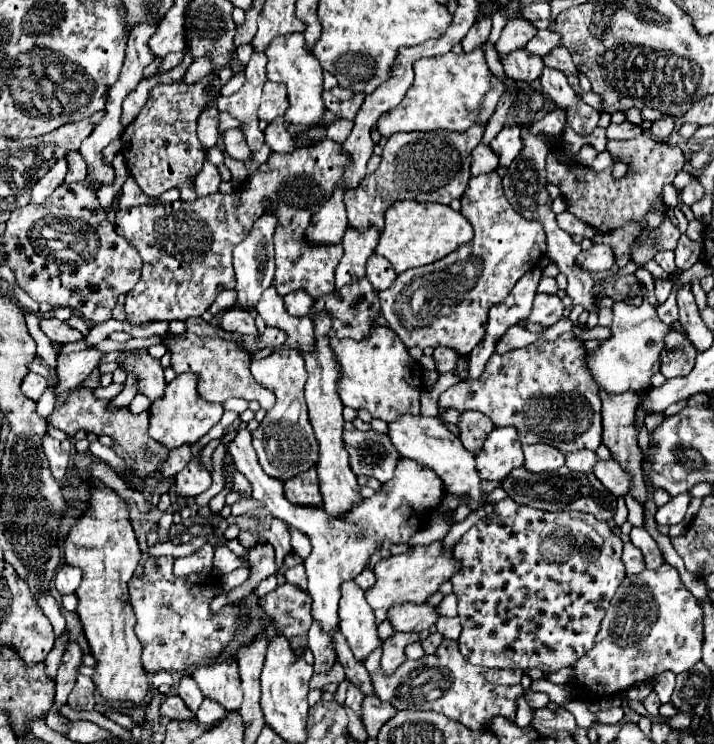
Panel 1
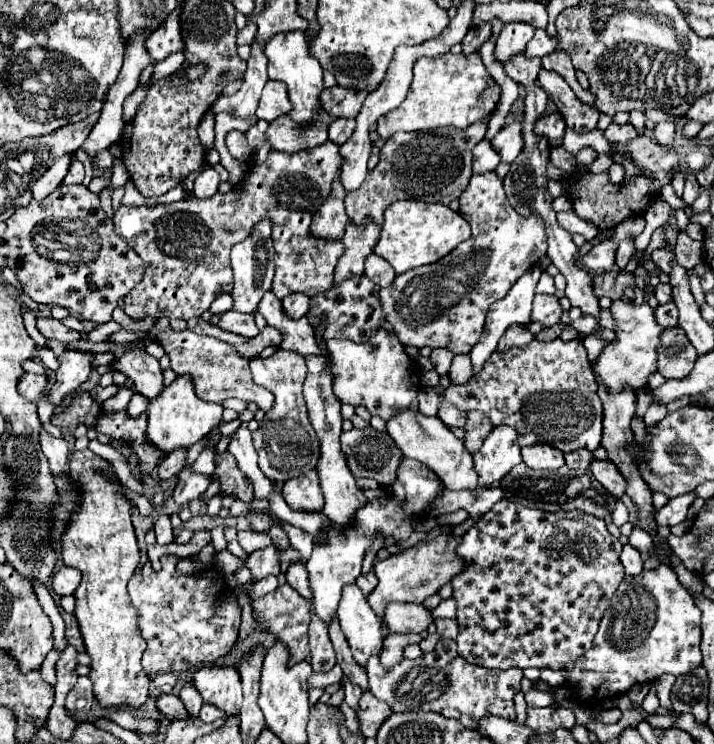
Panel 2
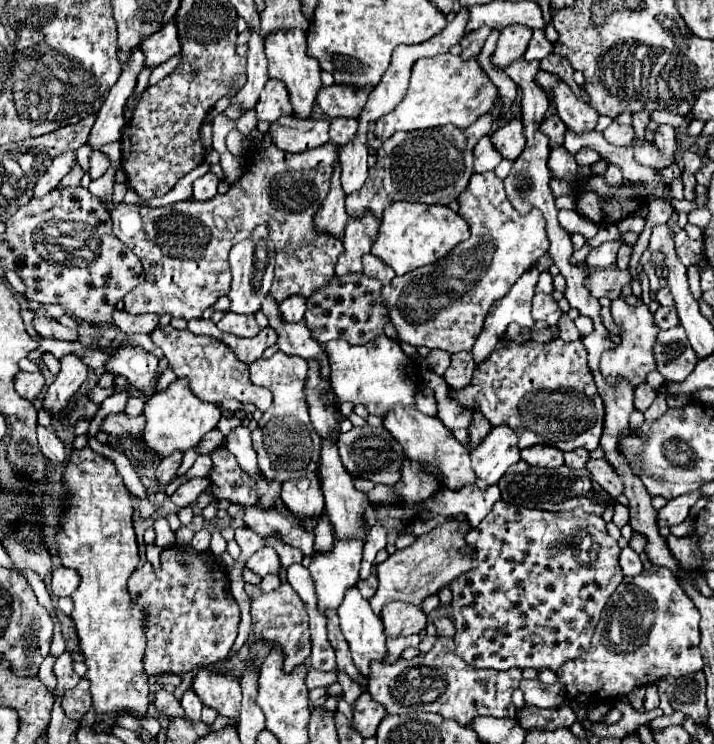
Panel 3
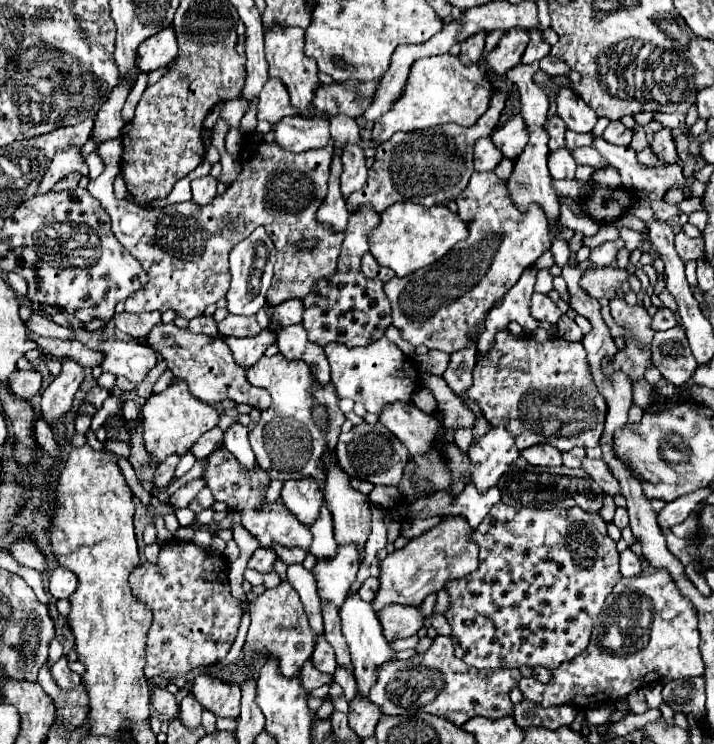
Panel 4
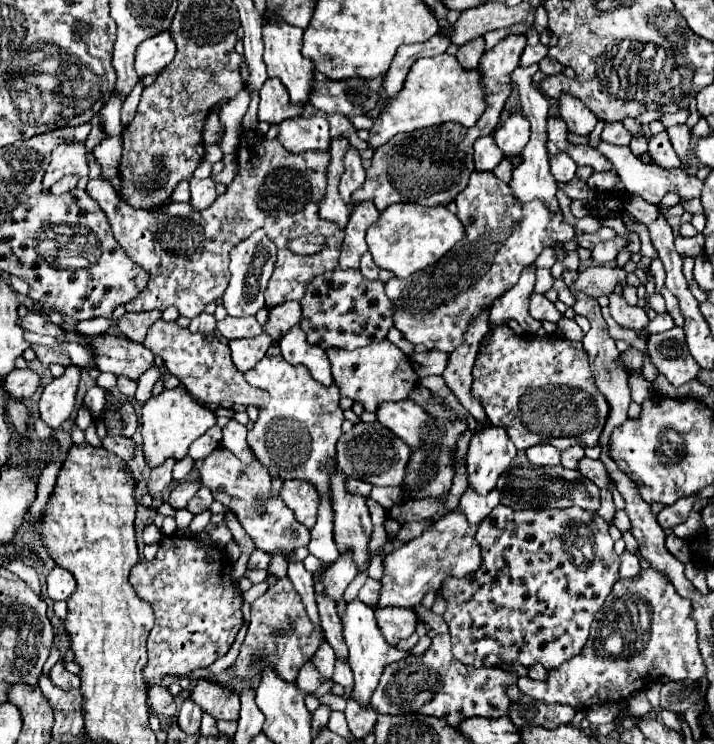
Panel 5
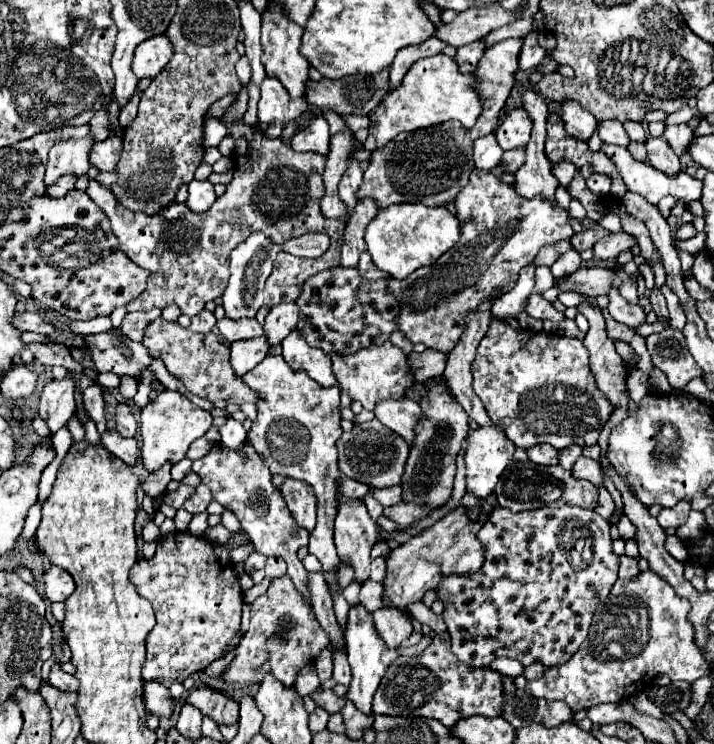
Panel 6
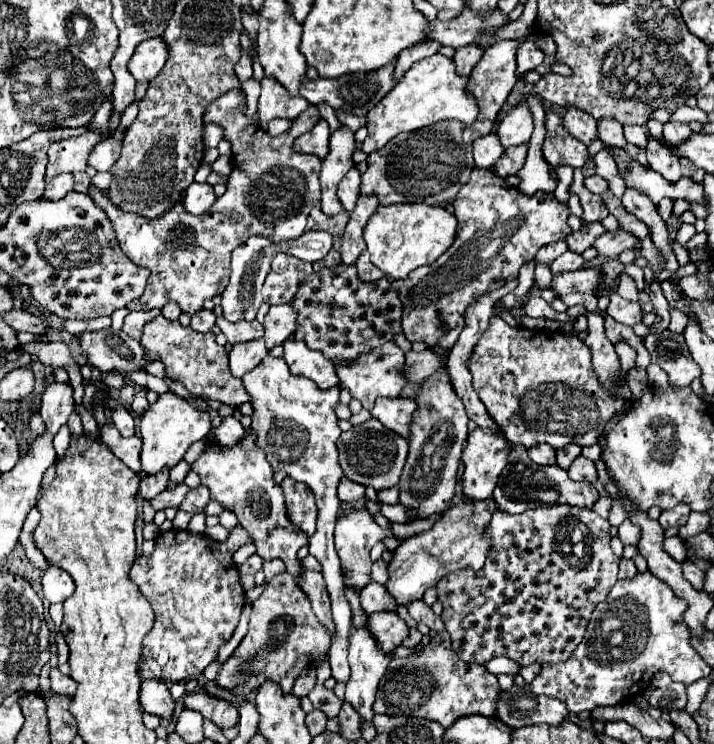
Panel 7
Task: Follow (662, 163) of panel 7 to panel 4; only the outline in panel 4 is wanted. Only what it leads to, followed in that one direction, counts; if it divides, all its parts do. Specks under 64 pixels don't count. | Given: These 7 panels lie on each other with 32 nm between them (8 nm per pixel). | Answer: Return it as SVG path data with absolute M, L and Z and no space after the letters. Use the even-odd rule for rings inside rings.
M662 128L654 134L654 140L650 142L650 148L660 156L660 160L664 160L666 164L676 164L678 162L678 154L676 154L676 144L674 144L674 136L670 128Z

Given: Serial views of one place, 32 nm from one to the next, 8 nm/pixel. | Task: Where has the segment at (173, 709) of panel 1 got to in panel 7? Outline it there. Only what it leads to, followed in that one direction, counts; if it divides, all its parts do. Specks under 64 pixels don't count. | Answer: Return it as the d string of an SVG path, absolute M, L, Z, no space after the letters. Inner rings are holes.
M142 680L140 702L142 702L144 712L148 712L148 714L154 714L160 718L168 718L174 714L174 700L164 682Z

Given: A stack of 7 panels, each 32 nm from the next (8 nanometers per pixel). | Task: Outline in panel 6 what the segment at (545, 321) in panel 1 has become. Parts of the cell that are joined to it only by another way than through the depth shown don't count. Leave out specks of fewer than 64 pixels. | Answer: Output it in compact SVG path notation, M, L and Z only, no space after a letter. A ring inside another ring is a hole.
M530 294L528 314L530 314L532 318L538 318L538 320L552 320L552 322L564 320L564 314L558 312L558 310L552 306L552 302L548 302L542 294Z

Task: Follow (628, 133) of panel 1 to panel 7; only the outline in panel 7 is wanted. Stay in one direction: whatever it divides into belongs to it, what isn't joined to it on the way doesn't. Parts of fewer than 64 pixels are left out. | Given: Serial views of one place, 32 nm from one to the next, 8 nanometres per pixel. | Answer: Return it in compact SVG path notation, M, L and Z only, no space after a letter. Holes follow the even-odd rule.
M608 118L598 120L598 136L600 136L600 140L606 146L620 146L620 148L624 148L628 144L626 138L624 138L622 124L618 120L608 120Z

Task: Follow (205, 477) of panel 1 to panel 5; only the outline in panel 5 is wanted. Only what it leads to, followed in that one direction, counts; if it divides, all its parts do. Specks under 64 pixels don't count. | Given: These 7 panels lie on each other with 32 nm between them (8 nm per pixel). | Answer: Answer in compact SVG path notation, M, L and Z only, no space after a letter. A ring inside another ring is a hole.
M200 480L180 484L180 486L168 496L168 504L170 504L172 508L176 508L176 510L178 510L178 508L186 508L186 504L194 498L194 494L200 490L200 486L202 486Z

